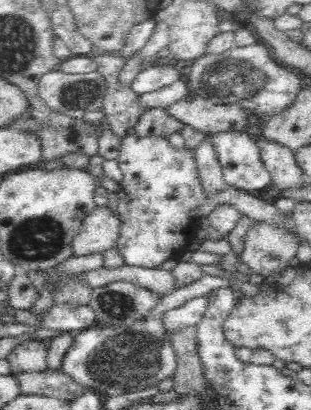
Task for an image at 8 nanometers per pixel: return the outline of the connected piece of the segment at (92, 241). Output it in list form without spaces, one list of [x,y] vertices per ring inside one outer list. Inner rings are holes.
[[[96,206],[78,229],[72,242],[75,250],[72,257],[104,253],[116,246],[122,229],[122,219],[118,218],[108,207]]]

